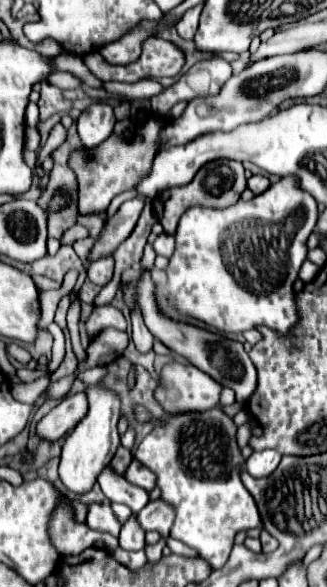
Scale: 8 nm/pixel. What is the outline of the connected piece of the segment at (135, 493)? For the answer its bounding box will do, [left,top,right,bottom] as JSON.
[98,467,150,513]

